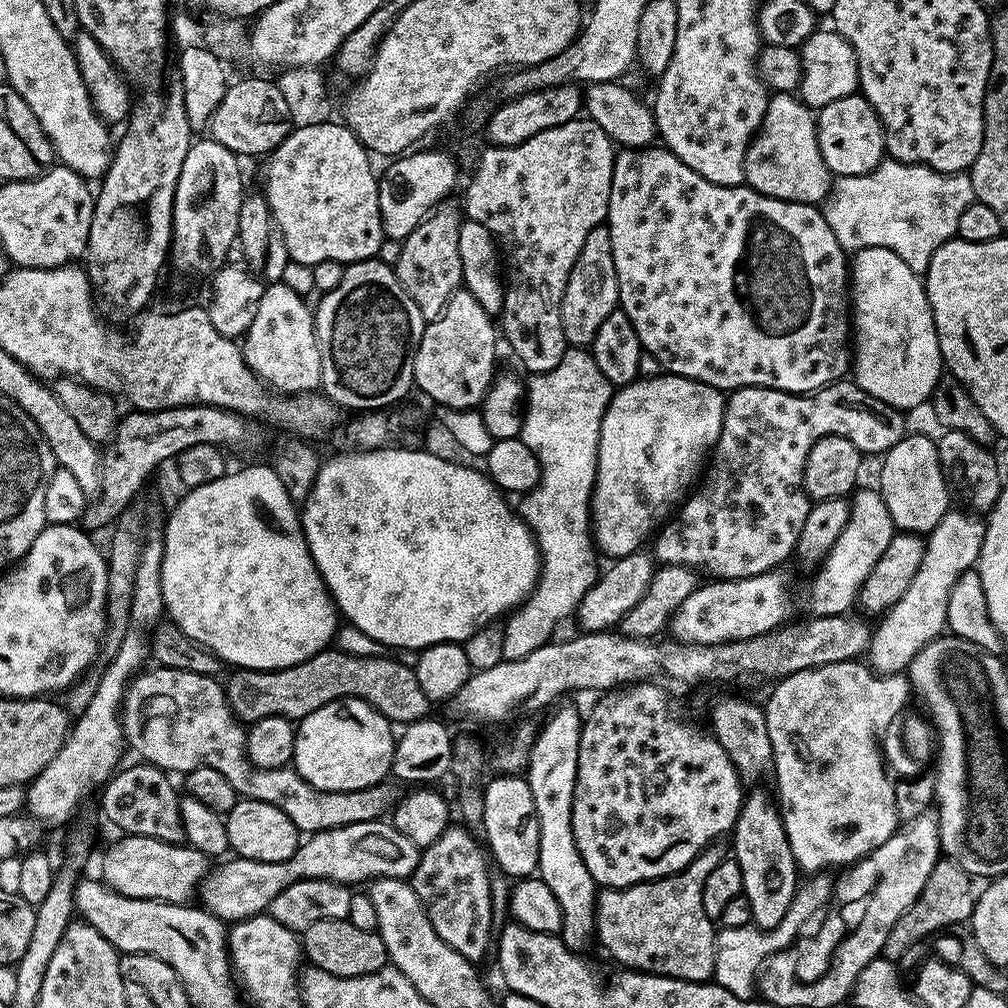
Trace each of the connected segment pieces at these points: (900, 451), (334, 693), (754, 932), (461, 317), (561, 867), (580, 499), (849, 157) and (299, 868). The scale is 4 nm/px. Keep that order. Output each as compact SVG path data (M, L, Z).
M905 434L889 452L883 453L881 460L878 491L886 502L886 510L890 510L893 529L904 534L932 532L950 510L950 489L938 462L936 440Z
M327 648L306 663L280 668L277 672L239 669L225 687L228 704L244 724L276 716L299 722L307 714L343 697L358 697L400 726L425 719L430 702L418 685L415 669L409 663L406 665L386 656L346 655L340 649Z
M831 871L813 873L803 879L797 885L790 909L776 927L760 929L751 924L746 927L721 929L716 936L715 970L713 972L715 983L723 986L740 1000L751 999L756 990L759 970L763 967L765 960L795 943L803 933L802 928L807 922L831 903L835 892L835 881L835 875Z
M457 290L438 319L425 327L414 358L412 379L434 403L444 408L475 409L488 393L496 368L498 328L472 293Z
M557 707L552 721L543 729L539 729L536 742L532 746L532 753L528 759L526 779L530 786L530 794L534 794L534 810L538 814L540 838L538 840L538 879L550 886L554 898L558 898L558 906L562 910L562 939L569 948L580 950L580 947L593 939L596 931L596 898L598 885L595 878L586 870L582 862L582 854L578 854L578 846L574 842L572 833L572 803L574 802L574 786L578 774L578 746L580 745L580 730L582 715L576 708Z
M573 347L565 351L562 362L558 362L554 370L537 372L531 379L526 384L524 425L520 428L518 439L534 450L540 463L540 481L521 499L524 501L520 508L518 504L518 515L528 523L528 529L532 531L536 546L540 549L540 576L528 599L507 617L508 624L503 625L502 650L505 660L526 658L530 650L538 650L538 646L549 643L553 639L552 631L556 624L575 613L582 598L598 579L598 567L592 561L594 542L590 537L590 509L592 487L596 484L600 427L604 411L612 400L614 385L608 381L606 374L602 374L602 370L598 370L598 362L594 362L591 351Z
M853 94L838 98L819 109L816 133L818 150L822 150L822 158L833 177L866 174L877 168L880 161L885 159L884 127L880 125L874 106L870 106L865 96Z
M387 819L354 822L350 826L311 833L286 862L225 859L221 868L213 867L205 876L198 896L204 899L201 900L203 907L219 920L245 920L267 913L270 902L274 902L274 898L278 898L286 886L299 880L333 880L349 886L360 886L382 878L408 880L418 866L421 851Z

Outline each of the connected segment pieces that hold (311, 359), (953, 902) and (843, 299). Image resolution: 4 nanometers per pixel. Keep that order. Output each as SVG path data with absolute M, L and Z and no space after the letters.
M275 282L271 285L269 283L258 303L258 314L255 315L248 332L242 337L244 361L265 384L281 394L312 394L321 387L322 358L318 350L314 312L310 304L308 308L308 302L305 297L299 296L286 284Z
M941 858L937 860L934 870L930 870L930 878L926 878L926 886L922 894L908 907L894 922L890 934L884 943L883 959L900 962L900 959L915 946L919 940L935 937L945 930L952 930L955 924L971 921L972 911L976 905L977 893L972 892L973 877L968 875L962 866L958 866L952 860Z
M649 146L647 148L625 148L617 151L614 162L614 174L612 175L612 185L610 186L610 202L608 203L608 218L606 227L610 230L610 242L614 250L614 270L618 274L618 290L620 291L619 311L630 318L634 330L640 339L640 347L645 353L648 352L661 364L665 373L674 376L685 376L691 380L697 380L703 384L709 384L721 390L735 390L737 388L773 388L783 392L794 392L797 394L811 394L817 392L819 388L825 388L827 384L834 384L845 379L844 376L850 372L850 268L846 263L846 253L841 248L840 243L834 238L834 230L826 222L823 211L814 204L799 204L789 200L779 200L763 196L761 192L754 191L753 188L741 186L731 188L730 186L718 186L714 182L706 182L702 174L690 170L681 162L674 153L668 151L663 146Z

